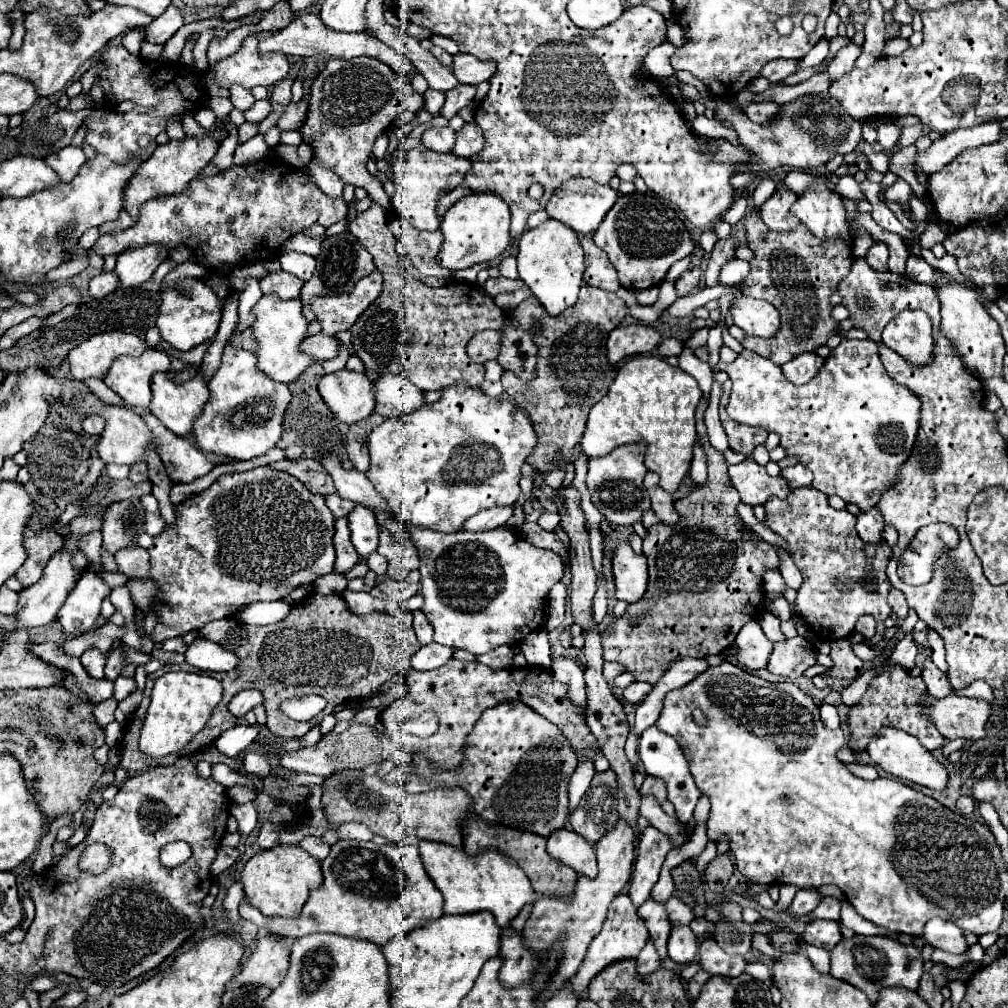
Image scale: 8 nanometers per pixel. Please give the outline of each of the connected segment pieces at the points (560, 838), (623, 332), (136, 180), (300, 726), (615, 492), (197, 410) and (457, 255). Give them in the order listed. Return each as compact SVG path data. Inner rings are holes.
M567 828L555 830L555 834L551 834L551 838L547 840L547 852L551 858L573 868L579 876L587 876L587 878L597 876L595 848L587 846L587 842L579 838L579 834Z
M631 324L631 326L617 326L611 330L607 338L607 360L611 366L617 366L623 358L647 354L657 348L661 342L661 334L653 326Z
M207 136L203 140L197 140L197 138L185 138L183 142L171 140L165 146L157 146L157 150L151 154L151 158L145 160L135 170L131 180L125 184L123 208L131 214L131 218L137 220L139 218L139 208L141 208L143 202L153 200L157 196L165 196L165 194L179 194L201 172L201 168L205 168L211 162L217 148L219 148L219 144L211 136Z
M313 594L305 602L293 606L289 616L285 620L277 622L277 624L271 624L271 626L245 626L243 640L233 648L233 652L239 656L239 666L235 670L231 670L231 672L211 674L223 684L223 698L217 704L217 708L213 710L207 726L189 742L189 756L193 752L199 752L201 748L213 744L213 740L217 740L225 730L231 728L231 714L227 712L227 704L235 694L247 690L247 688L257 688L257 690L263 692L265 706L267 706L267 728L273 734L283 736L283 738L301 738L313 726L317 726L323 716L331 714L335 710L335 706L339 706L343 702L351 702L351 700L369 698L387 680L391 680L395 674L403 672L405 664L409 664L411 656L421 648L421 644L419 644L419 640L417 640L417 636L413 632L411 622L413 622L411 612L401 616L401 618L385 614L385 612L371 612L371 614L365 614L365 616L357 616L357 614L347 610L341 596L337 596L337 594L329 594L329 596ZM303 694L319 694L319 696L323 696L327 700L327 708L319 716L311 718L309 722L295 722L295 720L287 718L281 712L279 704L283 700L287 700L287 698L295 698L295 696L303 696Z
M625 444L617 446L611 454L589 458L589 472L587 472L587 490L591 492L591 502L599 508L599 512L615 522L615 524L633 524L641 520L641 514L649 510L647 490L643 486L643 474L647 468L643 464L643 446Z
M163 372L163 374L155 374L151 376L151 404L149 410L153 416L157 416L173 434L177 436L187 436L193 428L193 420L195 416L201 414L207 398L209 398L209 388L207 388L207 380L203 374L195 374L193 378L185 380L185 382L173 382L171 372Z
M471 194L447 210L439 230L443 232L443 244L437 262L449 270L471 268L501 256L509 246L509 210L501 198L495 198L495 194Z

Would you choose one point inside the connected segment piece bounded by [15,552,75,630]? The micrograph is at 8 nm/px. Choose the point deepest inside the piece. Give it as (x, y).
(38, 604)

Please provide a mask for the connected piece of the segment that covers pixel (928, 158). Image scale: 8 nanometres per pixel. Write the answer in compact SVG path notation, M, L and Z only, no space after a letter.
M985 122L971 128L953 130L939 140L935 140L927 152L917 154L915 158L915 172L933 174L949 164L955 156L959 156L967 148L977 148L983 144L993 144L1001 138L1003 128L1001 122Z

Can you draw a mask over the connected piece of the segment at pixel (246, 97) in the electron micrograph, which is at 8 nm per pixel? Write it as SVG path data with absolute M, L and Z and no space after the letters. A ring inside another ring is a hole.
M233 86L233 88L231 88L231 102L233 102L233 106L235 106L235 108L239 108L239 110L247 112L247 110L253 106L255 98L253 98L253 94L251 94L249 90L245 92L243 88Z

